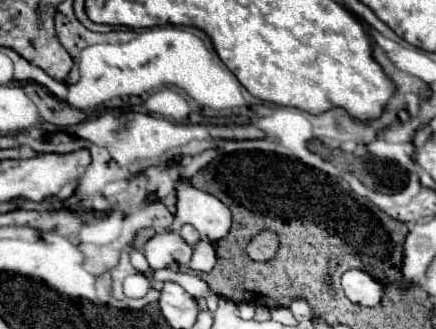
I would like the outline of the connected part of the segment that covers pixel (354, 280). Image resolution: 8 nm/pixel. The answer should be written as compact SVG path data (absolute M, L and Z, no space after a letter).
M362 270L344 272L342 288L344 288L346 296L354 304L360 304L360 306L376 306L376 304L380 304L382 290L384 290L384 286L378 280L370 278Z

